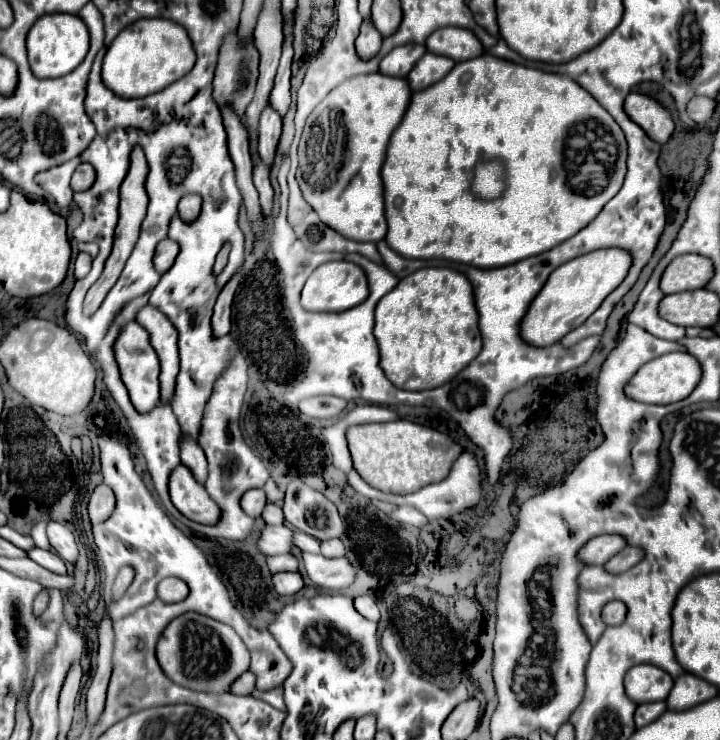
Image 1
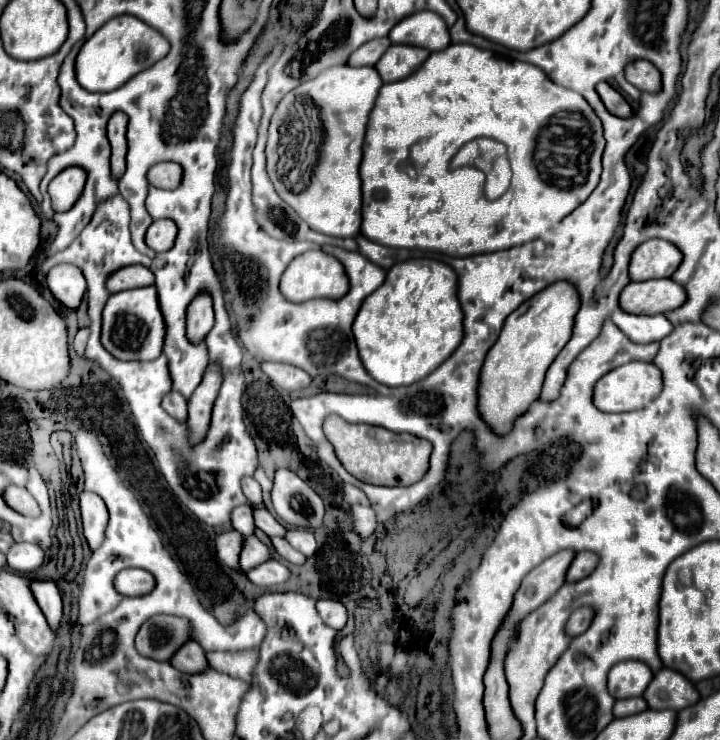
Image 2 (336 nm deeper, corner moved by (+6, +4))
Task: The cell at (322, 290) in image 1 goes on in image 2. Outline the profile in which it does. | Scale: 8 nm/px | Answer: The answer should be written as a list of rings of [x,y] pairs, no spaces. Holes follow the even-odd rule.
[[[308,250],[288,264],[280,280],[280,292],[290,302],[306,302],[312,298],[342,298],[348,292],[348,278],[344,266],[334,256],[322,250]]]

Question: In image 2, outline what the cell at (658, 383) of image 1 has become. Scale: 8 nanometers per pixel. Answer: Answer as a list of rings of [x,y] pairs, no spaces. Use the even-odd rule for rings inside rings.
[[[628,362],[604,374],[594,386],[594,406],[602,412],[632,412],[648,406],[662,392],[662,374],[652,362]]]

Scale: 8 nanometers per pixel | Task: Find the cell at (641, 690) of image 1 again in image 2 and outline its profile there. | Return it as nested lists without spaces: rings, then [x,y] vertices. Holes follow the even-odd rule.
[[[638,660],[618,662],[608,672],[608,692],[616,700],[642,696],[652,676],[650,668]]]

